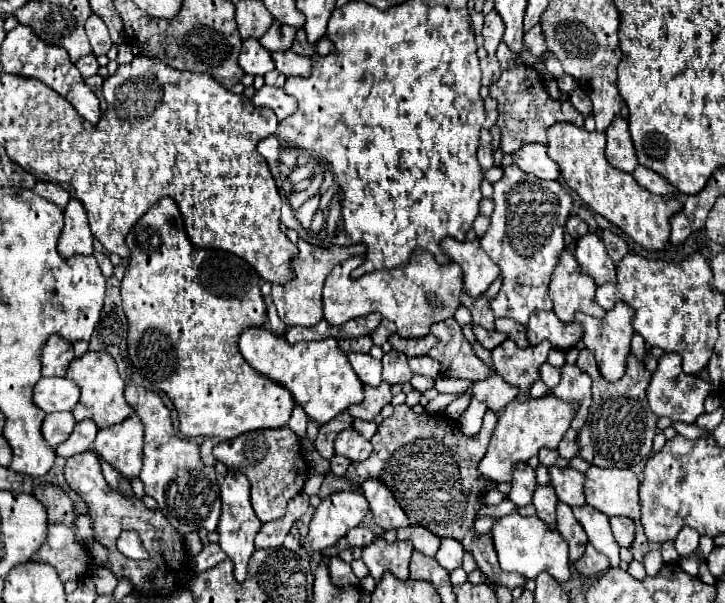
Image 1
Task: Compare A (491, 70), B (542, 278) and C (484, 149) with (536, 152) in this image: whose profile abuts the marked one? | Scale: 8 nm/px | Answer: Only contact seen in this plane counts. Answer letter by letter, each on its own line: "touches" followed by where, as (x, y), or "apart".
A: apart
B: touches (533, 174)
C: apart

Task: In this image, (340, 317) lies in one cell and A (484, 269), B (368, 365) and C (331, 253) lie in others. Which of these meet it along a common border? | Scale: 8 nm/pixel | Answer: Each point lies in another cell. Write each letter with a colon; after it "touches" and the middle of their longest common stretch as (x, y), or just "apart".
A: touches (461, 271)
B: apart
C: touches (323, 288)

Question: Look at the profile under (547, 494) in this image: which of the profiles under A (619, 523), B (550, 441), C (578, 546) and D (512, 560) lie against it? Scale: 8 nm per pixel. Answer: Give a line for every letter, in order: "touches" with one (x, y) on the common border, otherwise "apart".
A: apart
B: apart
C: touches (556, 514)
D: touches (545, 522)

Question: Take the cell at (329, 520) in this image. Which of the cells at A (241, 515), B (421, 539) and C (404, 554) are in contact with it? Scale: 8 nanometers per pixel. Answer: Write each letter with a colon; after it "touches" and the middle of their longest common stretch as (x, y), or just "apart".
A: apart
B: apart
C: apart

